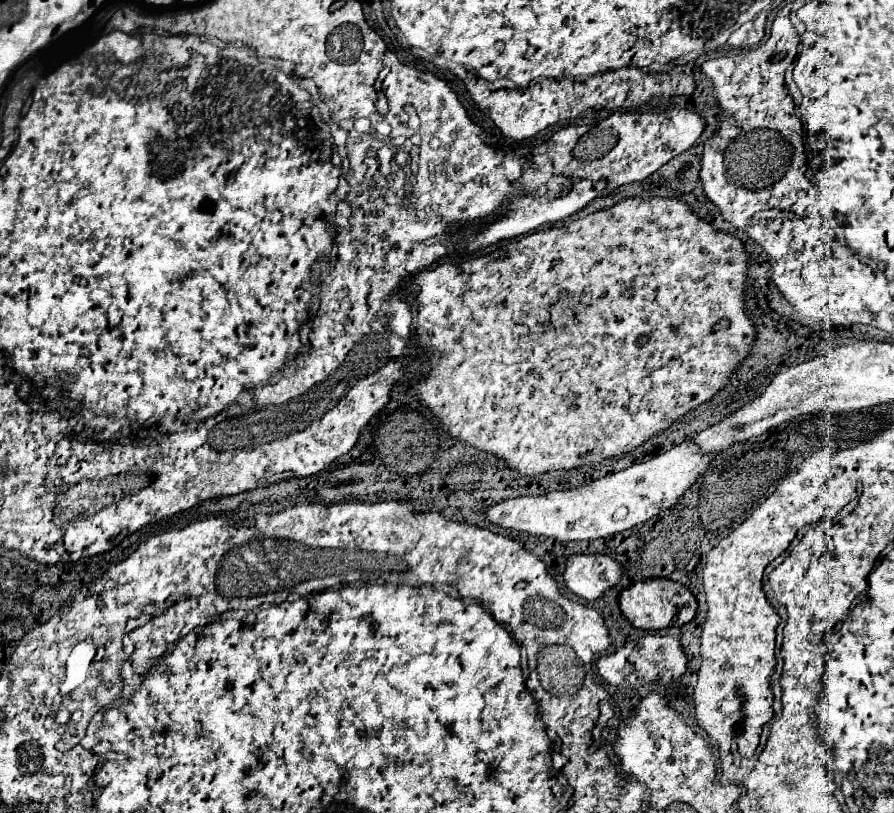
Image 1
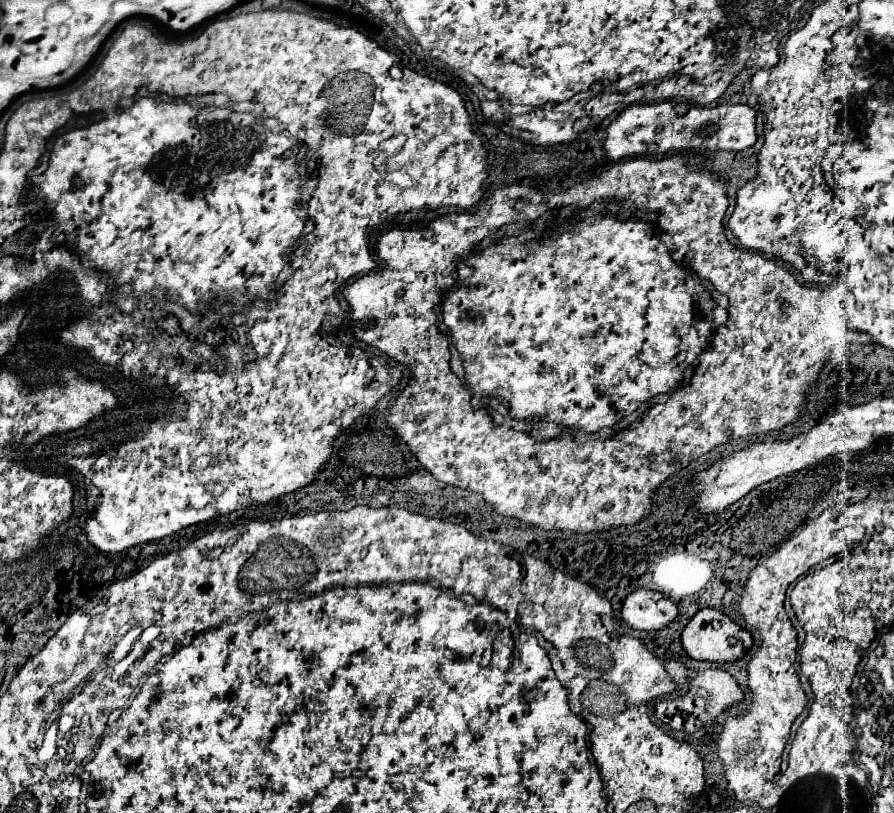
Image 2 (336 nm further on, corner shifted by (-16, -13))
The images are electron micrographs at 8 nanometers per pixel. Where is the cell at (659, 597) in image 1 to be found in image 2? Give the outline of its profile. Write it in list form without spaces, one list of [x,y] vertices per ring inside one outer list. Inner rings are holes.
[[[700,609],[690,623],[686,625],[682,633],[682,645],[686,653],[696,661],[712,661],[712,663],[732,663],[740,657],[744,657],[752,647],[752,635],[738,627],[728,615],[716,611],[716,609]]]

